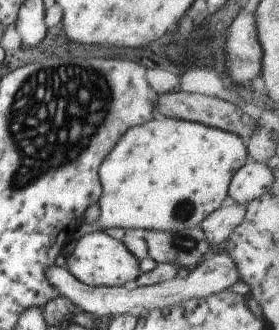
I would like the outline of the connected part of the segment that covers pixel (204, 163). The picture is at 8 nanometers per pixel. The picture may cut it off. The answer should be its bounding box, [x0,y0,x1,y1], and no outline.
[75,116,249,239]

